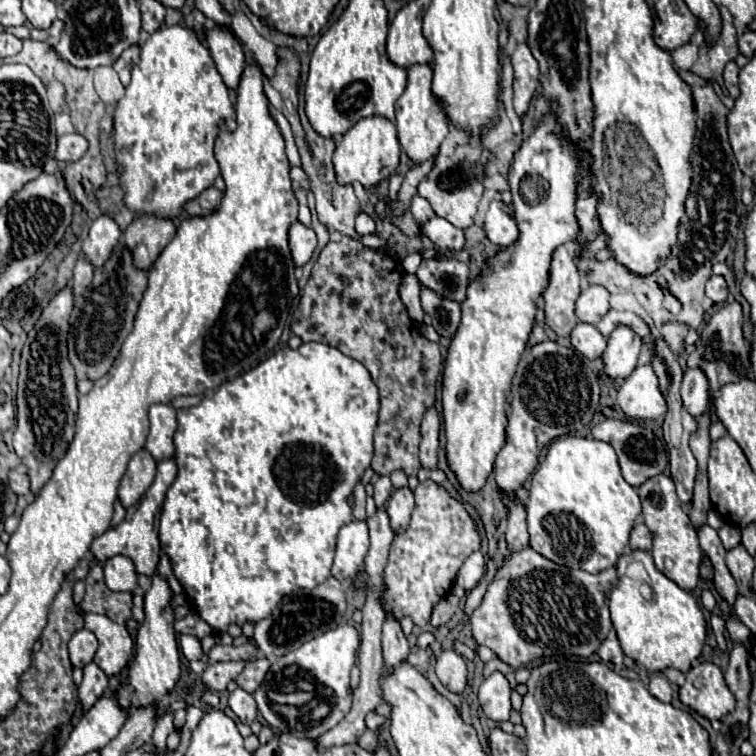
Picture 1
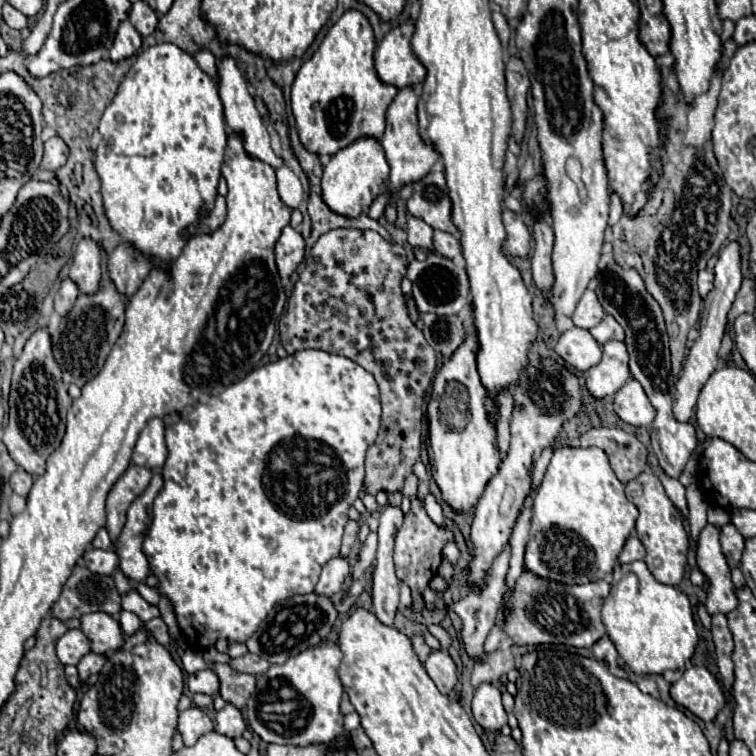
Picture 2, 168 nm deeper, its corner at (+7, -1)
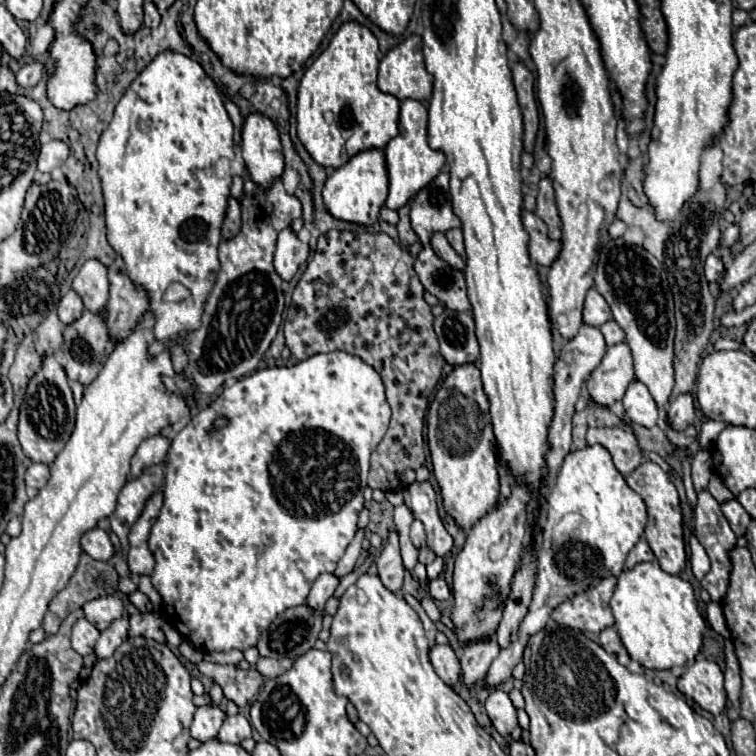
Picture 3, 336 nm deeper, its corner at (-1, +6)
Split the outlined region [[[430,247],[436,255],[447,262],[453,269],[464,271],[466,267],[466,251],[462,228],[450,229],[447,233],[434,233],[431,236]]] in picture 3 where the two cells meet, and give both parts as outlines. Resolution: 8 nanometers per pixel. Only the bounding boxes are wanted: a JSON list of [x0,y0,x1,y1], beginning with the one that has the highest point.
[[444,228,466,258],[429,233,466,271]]

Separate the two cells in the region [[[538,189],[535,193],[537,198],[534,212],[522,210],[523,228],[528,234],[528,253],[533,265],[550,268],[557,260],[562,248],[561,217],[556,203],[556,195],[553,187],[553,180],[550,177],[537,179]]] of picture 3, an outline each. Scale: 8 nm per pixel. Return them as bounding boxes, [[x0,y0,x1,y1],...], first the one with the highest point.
[[535,177,562,239],[522,210,562,268]]

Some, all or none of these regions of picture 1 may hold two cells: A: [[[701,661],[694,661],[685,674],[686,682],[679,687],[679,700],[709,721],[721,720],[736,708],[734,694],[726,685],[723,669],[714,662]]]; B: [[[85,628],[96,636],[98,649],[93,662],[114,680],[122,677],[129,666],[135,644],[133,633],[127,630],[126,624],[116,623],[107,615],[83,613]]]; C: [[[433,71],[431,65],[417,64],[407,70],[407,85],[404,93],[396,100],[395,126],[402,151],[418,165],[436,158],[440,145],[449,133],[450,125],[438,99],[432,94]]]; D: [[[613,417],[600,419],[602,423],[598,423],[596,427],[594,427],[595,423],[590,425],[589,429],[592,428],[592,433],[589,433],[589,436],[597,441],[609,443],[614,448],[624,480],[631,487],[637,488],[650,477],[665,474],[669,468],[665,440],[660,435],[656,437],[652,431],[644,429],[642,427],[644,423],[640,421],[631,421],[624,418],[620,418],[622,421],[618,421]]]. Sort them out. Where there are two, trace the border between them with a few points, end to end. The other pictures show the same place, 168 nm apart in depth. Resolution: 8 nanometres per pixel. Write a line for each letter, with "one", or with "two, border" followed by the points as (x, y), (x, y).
A: one
B: one
C: one
D: one

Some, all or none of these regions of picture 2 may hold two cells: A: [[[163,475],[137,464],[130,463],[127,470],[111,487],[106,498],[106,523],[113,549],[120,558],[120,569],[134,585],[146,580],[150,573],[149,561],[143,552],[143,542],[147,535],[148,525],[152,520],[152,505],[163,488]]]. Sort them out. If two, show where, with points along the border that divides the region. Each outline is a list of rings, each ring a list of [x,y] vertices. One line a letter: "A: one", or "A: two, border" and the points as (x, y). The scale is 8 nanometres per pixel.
A: two, border (153, 472), (145, 489), (125, 510), (124, 523), (113, 544)

